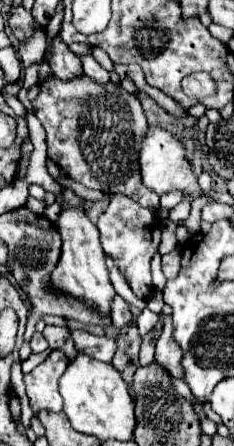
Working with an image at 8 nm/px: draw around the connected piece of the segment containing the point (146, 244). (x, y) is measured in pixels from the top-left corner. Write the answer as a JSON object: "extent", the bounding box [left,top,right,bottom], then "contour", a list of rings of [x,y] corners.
{"extent":[98,194,162,300],"contour":[[[114,194],[110,198],[108,208],[98,218],[100,230],[100,244],[108,256],[114,258],[118,270],[126,278],[132,292],[146,300],[152,292],[152,276],[150,276],[150,260],[158,252],[160,236],[162,236],[162,222],[156,210],[142,208],[138,202],[132,202],[126,194]]]}

